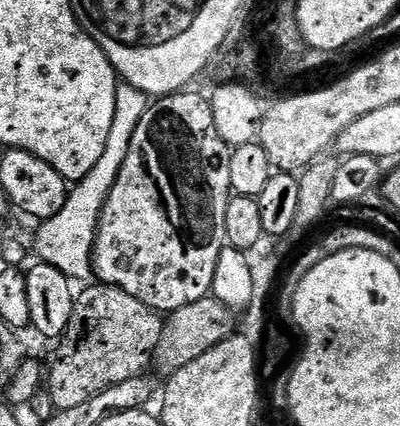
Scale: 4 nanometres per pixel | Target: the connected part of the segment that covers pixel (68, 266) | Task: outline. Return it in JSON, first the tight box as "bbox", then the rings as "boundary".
{"bbox":[36,81,150,281],"boundary":[[[124,81],[118,82],[117,96],[115,97],[115,121],[111,121],[111,133],[107,136],[107,149],[103,149],[103,157],[99,157],[99,161],[95,164],[95,169],[91,169],[91,173],[87,173],[87,177],[76,180],[72,184],[63,209],[59,209],[59,213],[55,213],[55,217],[44,220],[38,226],[41,228],[37,231],[36,258],[40,262],[62,271],[70,281],[90,278],[91,264],[93,262],[93,246],[95,245],[95,237],[97,236],[99,217],[103,213],[103,205],[115,185],[115,179],[119,177],[119,171],[123,169],[123,161],[127,161],[127,151],[131,149],[131,137],[135,137],[135,129],[138,128],[139,121],[143,121],[143,113],[147,113],[150,102],[150,96],[144,95],[139,89],[135,89],[135,85]]]}

